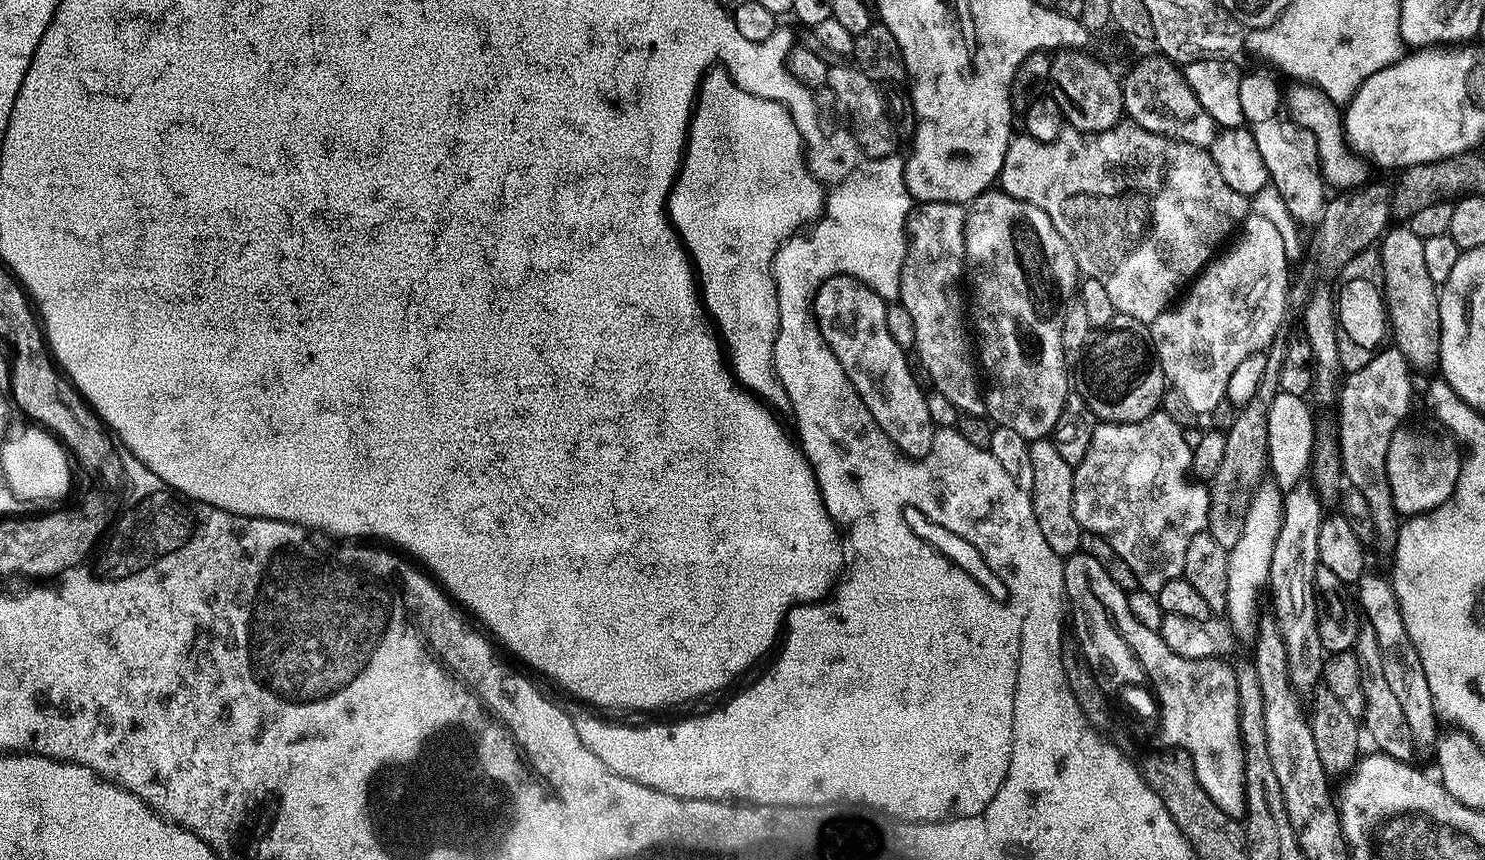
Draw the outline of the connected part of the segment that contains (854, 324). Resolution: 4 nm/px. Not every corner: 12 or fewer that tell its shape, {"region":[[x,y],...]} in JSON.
{"region":[[850,276],[816,289],[828,349],[905,456],[932,445],[925,389]]}

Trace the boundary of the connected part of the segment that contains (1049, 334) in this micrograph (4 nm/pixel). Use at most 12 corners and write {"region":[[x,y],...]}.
{"region":[[1003,190],[967,205],[987,415],[1051,437],[1070,391],[1066,238]]}

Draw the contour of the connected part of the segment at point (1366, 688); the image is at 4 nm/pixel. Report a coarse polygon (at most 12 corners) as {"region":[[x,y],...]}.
{"region":[[1374,626],[1354,651],[1366,698],[1362,728],[1377,753],[1411,761],[1410,722],[1382,667]]}

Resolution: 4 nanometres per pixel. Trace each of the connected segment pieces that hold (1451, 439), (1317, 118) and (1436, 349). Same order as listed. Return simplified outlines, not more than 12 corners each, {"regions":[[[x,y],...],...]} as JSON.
{"regions":[[[1401,430],[1388,481],[1401,517],[1454,494],[1462,463],[1455,436]],[[1311,82],[1293,83],[1286,112],[1319,144],[1320,175],[1336,190],[1369,183],[1341,109]],[[1406,226],[1378,244],[1390,336],[1413,369],[1440,363],[1438,285]]]}

